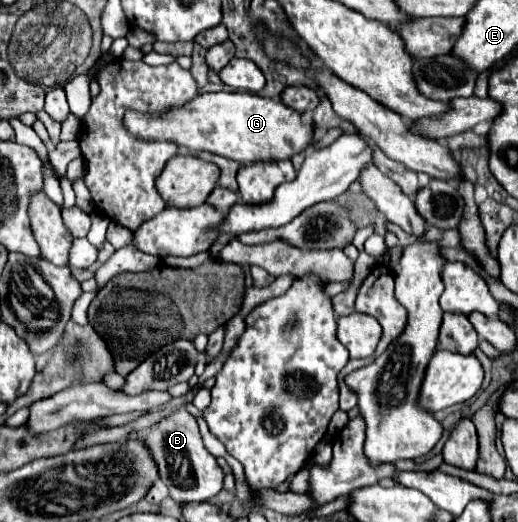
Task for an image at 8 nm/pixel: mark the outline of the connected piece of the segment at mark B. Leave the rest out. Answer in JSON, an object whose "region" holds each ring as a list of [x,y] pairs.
{"region":[[[179,409],[171,417],[163,419],[159,425],[151,427],[151,431],[145,435],[145,441],[157,461],[161,481],[167,485],[171,497],[179,505],[209,501],[223,489],[223,469],[203,445],[195,417],[189,415],[185,409]]]}

